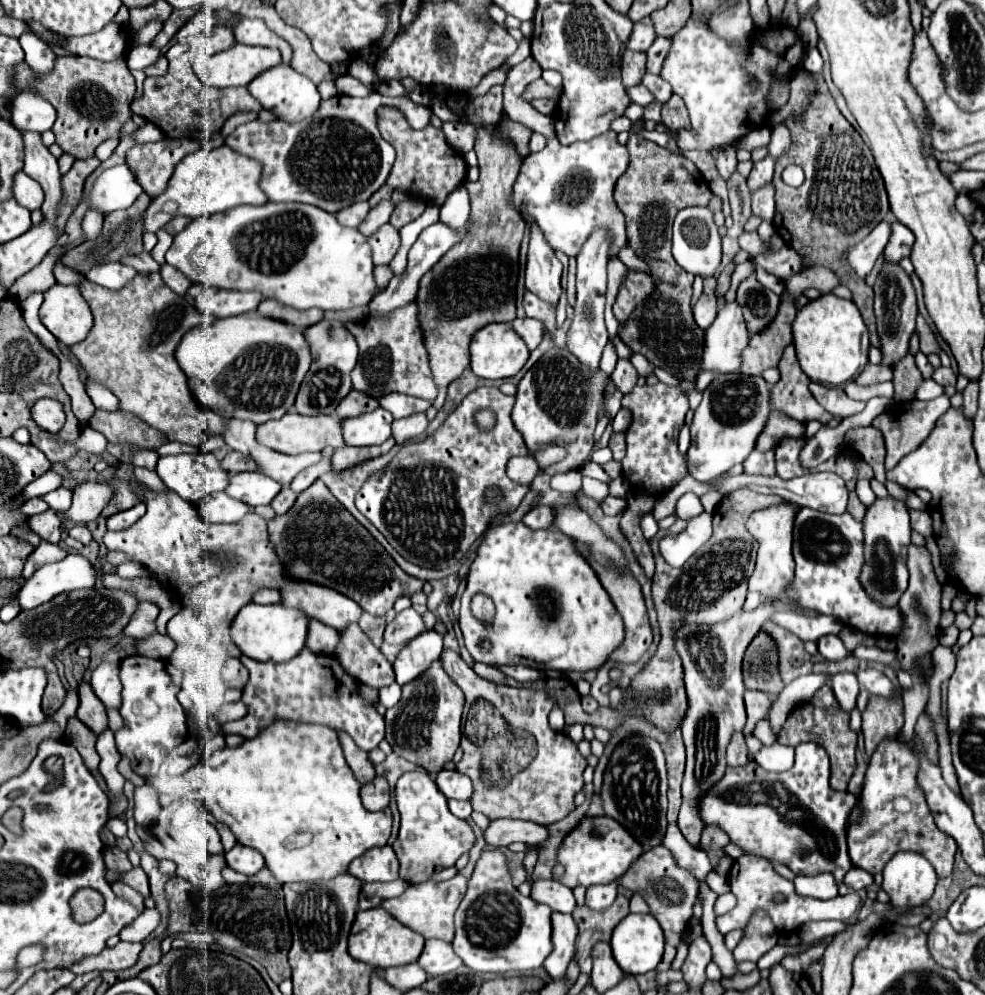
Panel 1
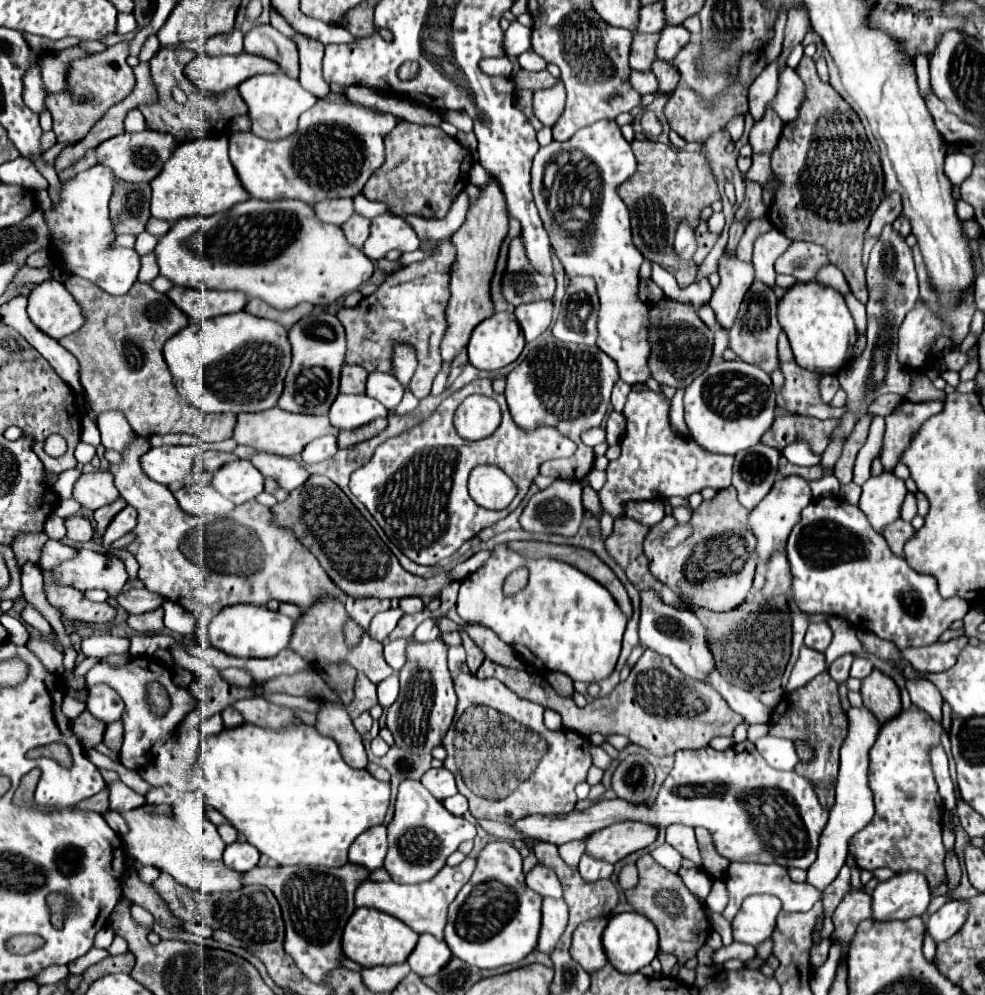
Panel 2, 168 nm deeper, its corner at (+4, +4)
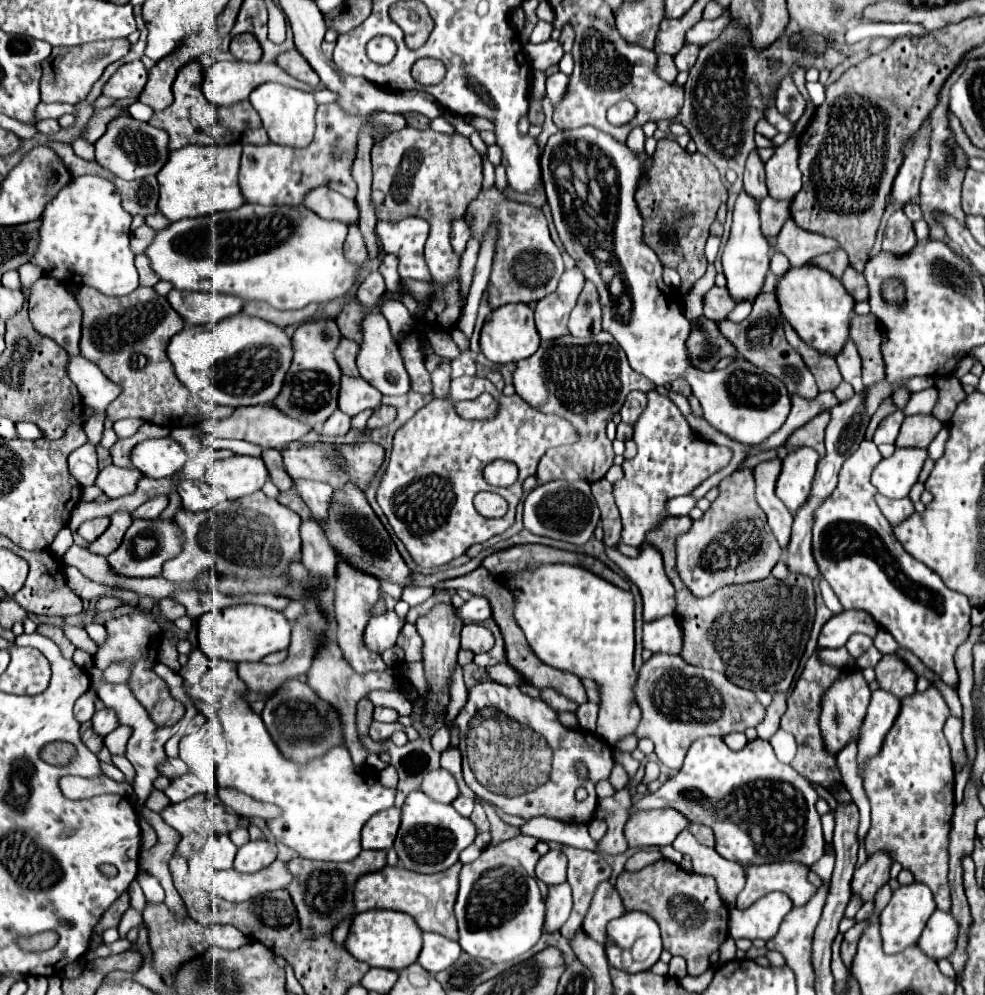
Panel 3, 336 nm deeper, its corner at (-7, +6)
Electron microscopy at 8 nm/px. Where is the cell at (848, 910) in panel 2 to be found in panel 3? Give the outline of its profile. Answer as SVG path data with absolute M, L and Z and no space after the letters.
M876 853L876 857L870 857L862 867L854 871L852 895L862 903L874 901L878 889L890 881L890 865L892 861L888 861L884 853Z

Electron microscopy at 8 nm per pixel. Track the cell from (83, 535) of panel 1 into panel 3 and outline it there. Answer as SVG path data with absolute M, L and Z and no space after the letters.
M98 517L98 519L90 519L90 521L84 521L80 527L78 527L78 535L84 537L88 543L92 543L94 539L98 539L106 527L110 525L110 519L108 517Z

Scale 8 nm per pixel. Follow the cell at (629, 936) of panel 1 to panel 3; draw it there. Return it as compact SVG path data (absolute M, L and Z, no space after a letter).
M630 911L618 917L616 921L608 923L608 941L606 941L606 955L612 967L636 973L636 971L648 971L662 953L662 939L660 939L660 927L658 923L644 911Z

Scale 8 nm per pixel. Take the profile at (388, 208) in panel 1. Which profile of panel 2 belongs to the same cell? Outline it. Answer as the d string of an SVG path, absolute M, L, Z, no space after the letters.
M353 215L341 229L343 229L343 233L345 233L345 237L347 237L347 241L353 245L353 247L357 247L357 249L361 249L363 247L363 243L365 243L365 239L369 237L369 219L365 219L365 217L361 217L361 215Z

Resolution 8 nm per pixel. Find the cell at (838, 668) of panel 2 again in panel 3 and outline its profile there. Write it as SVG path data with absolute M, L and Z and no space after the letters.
M860 633L852 635L852 637L848 639L848 643L846 643L846 649L848 649L848 653L850 653L854 659L858 659L860 655L864 655L870 647L872 647L872 639L866 637L866 635L860 635Z

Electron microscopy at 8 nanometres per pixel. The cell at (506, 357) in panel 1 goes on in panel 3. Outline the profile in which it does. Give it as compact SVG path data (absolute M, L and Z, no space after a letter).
M520 303L494 309L486 317L482 333L480 333L482 353L486 355L488 361L500 363L500 365L518 363L518 361L530 357L532 353L536 353L538 345L540 345L540 337L538 337L538 331L534 327L534 311L528 305L520 305Z

